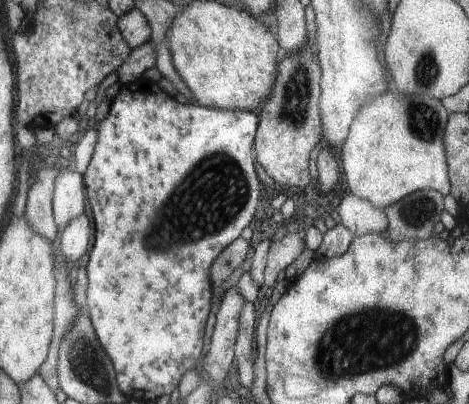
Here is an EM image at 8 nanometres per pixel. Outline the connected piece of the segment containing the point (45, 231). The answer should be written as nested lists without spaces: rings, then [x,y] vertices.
[[[49,166],[49,169],[43,167],[41,171],[37,171],[33,185],[27,190],[23,214],[29,229],[49,239],[52,243],[56,243],[59,238],[51,209],[52,191],[57,171],[59,169],[53,166]]]

